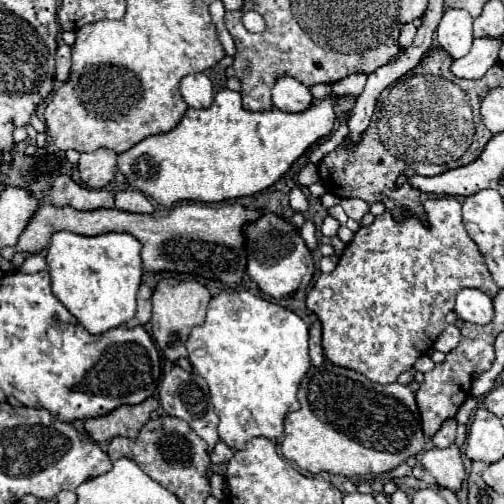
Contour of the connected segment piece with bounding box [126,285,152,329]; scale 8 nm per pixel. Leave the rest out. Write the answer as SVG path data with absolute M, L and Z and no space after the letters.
M140 285L140 291L138 291L138 309L136 309L136 315L132 321L126 323L126 327L138 327L138 325L146 325L150 315L152 315L152 303L150 303L150 297L152 297L152 291L146 287L146 285Z

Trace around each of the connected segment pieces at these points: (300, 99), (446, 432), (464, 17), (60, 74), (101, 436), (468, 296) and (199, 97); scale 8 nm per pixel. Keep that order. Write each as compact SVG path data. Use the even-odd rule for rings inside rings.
M280 77L272 89L272 101L274 101L274 107L280 111L300 113L310 107L314 97L312 97L310 89L302 83L298 83L296 79Z
M446 419L432 437L432 443L436 447L448 447L450 443L454 443L454 437L456 437L456 419Z
M448 9L436 29L440 47L454 59L464 57L472 45L472 17L464 9Z
M64 43L56 51L56 75L54 77L60 83L64 83L70 77L70 67L72 67L70 55L72 55L72 47L70 45L64 45Z
M150 397L144 403L122 405L108 415L86 419L84 429L96 443L110 441L112 437L118 437L118 435L134 439L156 409L158 409L158 401Z
M462 289L456 297L454 311L462 321L476 325L486 325L494 317L492 299L478 289Z
M204 73L186 75L180 81L180 93L182 93L184 101L196 109L208 109L214 101L212 81Z

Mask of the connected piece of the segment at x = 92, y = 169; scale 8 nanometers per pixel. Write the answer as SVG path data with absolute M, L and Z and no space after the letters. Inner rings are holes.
M98 149L82 153L78 161L78 173L86 187L102 189L116 175L116 153L112 149Z

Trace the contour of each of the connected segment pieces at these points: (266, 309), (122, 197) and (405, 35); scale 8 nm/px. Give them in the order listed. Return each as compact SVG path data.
M230 291L216 295L206 313L206 321L192 329L186 343L192 369L202 375L210 387L214 411L220 419L218 435L230 449L242 449L254 437L282 439L286 413L298 411L298 387L310 369L308 357L308 325L278 303L252 295L250 291Z
M134 189L116 193L116 207L122 211L128 211L128 213L152 213L154 211L148 197Z
M406 23L406 25L402 27L402 31L400 31L400 37L398 37L398 45L400 45L400 49L410 47L410 43L414 41L414 35L416 35L416 27L414 27L412 23Z

